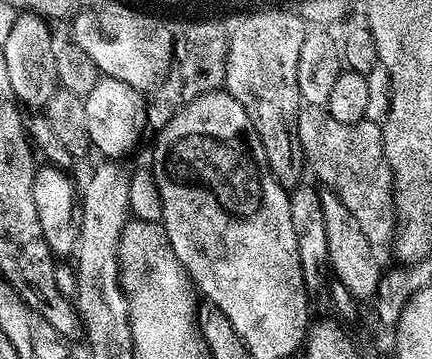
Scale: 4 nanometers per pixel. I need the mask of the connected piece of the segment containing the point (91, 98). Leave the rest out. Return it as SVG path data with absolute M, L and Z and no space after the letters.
M101 75L83 98L87 113L87 133L94 152L97 150L106 160L117 161L120 155L136 149L149 122L147 99L142 92L127 85L127 81L115 81L115 77Z

